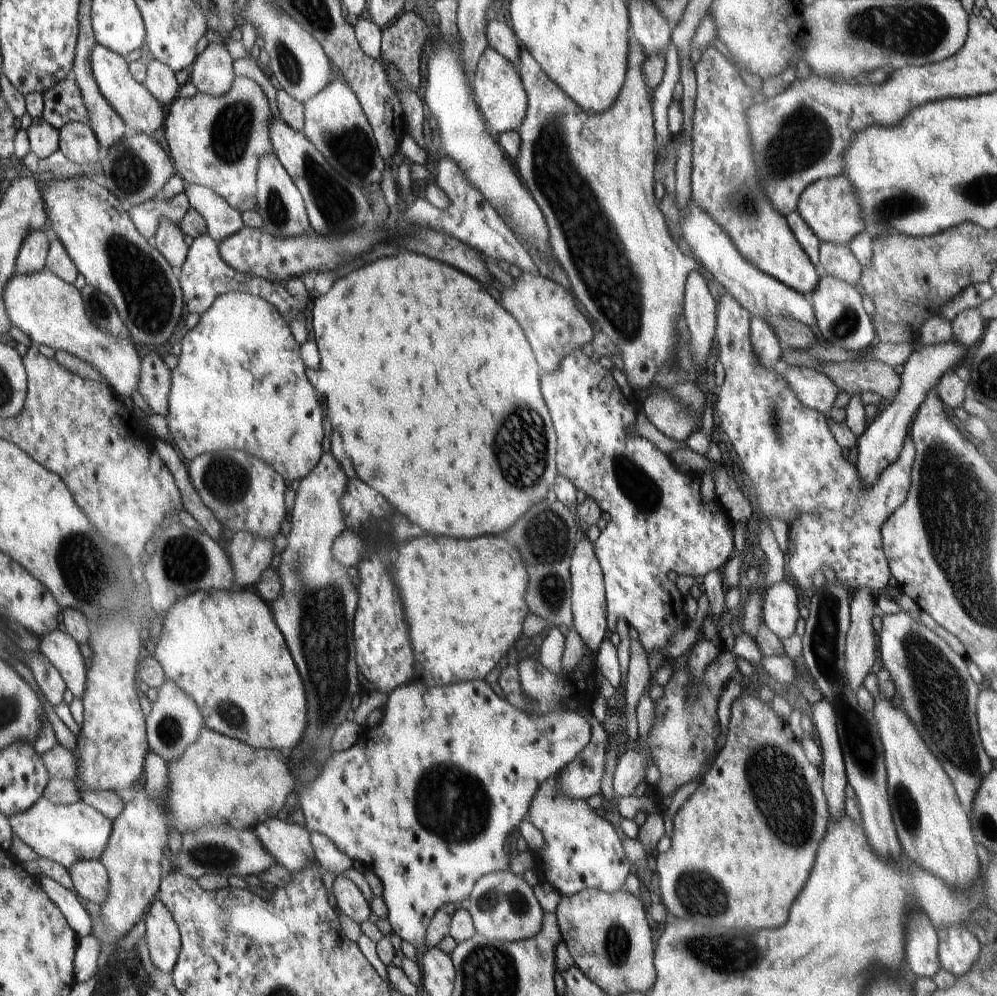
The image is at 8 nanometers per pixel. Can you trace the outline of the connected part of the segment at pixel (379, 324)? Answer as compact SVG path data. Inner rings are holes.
M398 252L396 256L370 262L362 268L356 268L354 272L337 276L326 293L314 300L312 310L312 330L320 355L315 389L319 395L324 394L325 416L340 434L343 449L352 460L357 478L378 490L386 500L390 500L392 506L398 508L398 512L430 534L473 539L484 534L506 532L532 504L546 498L548 490L554 486L554 478L558 476L554 464L554 426L540 392L540 378L546 372L538 366L520 324L500 306L481 282L468 278L464 272L460 274L460 270L438 260L430 260L412 252Z

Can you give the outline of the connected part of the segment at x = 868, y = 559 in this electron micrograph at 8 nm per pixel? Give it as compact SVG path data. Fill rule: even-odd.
M725 292L721 297L720 302L717 304L715 313L717 316L715 337L718 340L717 342L719 346L719 354L715 358L718 358L720 362L722 362L722 366L724 366L725 370L725 378L720 387L720 392L718 392L719 394L714 408L718 413L718 418L720 418L720 426L722 426L724 432L728 435L734 450L736 450L736 454L740 457L740 462L742 462L742 468L744 468L743 477L747 479L744 484L751 485L752 488L754 488L753 492L756 494L756 504L758 504L760 508L760 514L764 516L763 520L769 521L772 520L772 518L778 518L778 520L782 520L782 522L788 526L789 535L790 538L792 538L792 548L790 548L790 552L788 552L788 568L790 568L792 578L796 580L796 584L798 584L802 590L806 591L806 593L811 593L811 591L815 590L813 584L814 574L816 574L816 572L822 572L825 568L832 568L837 576L837 580L840 580L840 582L850 590L868 588L868 590L872 590L872 593L874 594L887 590L888 582L891 577L891 570L882 548L882 536L880 530L882 530L884 522L886 522L886 520L894 514L894 511L897 508L900 508L904 500L906 500L911 485L910 474L912 472L912 464L914 464L915 460L915 446L912 438L906 436L898 460L891 465L888 465L888 468L885 468L884 472L880 473L878 480L876 480L874 484L871 484L870 486L864 484L864 482L860 480L860 476L858 476L858 470L856 470L856 467L850 464L848 459L842 456L844 452L842 448L838 446L838 442L834 440L834 436L832 436L832 433L828 428L828 418L825 414L818 412L813 408L808 408L808 406L804 406L802 401L796 398L796 394L792 392L792 388L788 386L788 382L780 376L780 367L775 367L774 369L766 368L766 366L760 364L760 361L756 358L754 348L752 348L752 344L750 344L751 312L748 312L746 308L742 308L738 300L736 300L736 297L732 296L730 292Z

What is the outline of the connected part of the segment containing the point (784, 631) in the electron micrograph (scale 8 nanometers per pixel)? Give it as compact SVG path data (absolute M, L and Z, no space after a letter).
M785 579L767 587L763 595L762 620L782 641L795 634L800 618L796 590Z

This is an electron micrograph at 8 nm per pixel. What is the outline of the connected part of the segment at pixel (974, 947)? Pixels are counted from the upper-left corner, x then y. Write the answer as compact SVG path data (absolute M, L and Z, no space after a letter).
M963 926L937 928L940 966L958 979L963 979L980 956L981 944L974 935Z

